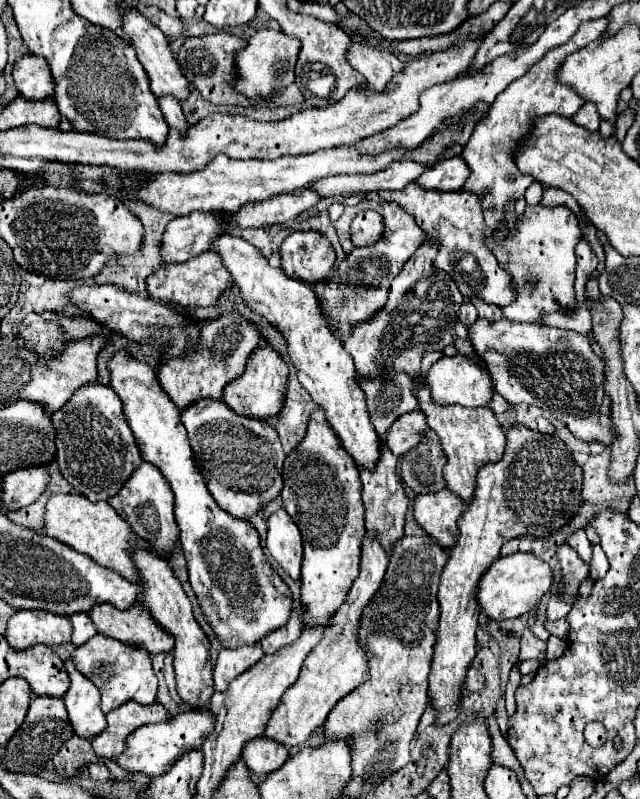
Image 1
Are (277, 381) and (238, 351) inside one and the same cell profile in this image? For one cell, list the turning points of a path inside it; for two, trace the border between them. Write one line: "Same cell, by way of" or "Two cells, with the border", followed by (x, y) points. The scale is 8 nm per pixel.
Two cells, with the border (222, 401), (225, 386), (228, 386), (229, 382), (242, 376), (249, 356), (253, 353), (253, 350), (256, 350), (264, 343)

